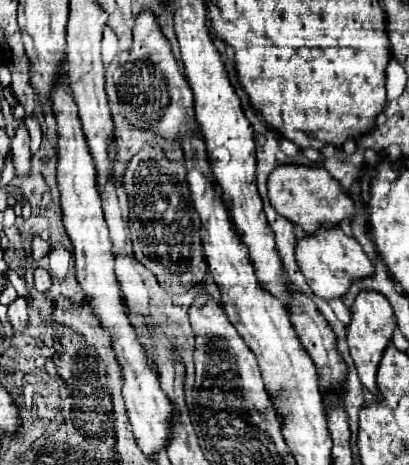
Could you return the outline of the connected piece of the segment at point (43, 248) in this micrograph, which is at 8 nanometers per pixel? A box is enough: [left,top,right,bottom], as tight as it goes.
[31,236,51,260]

